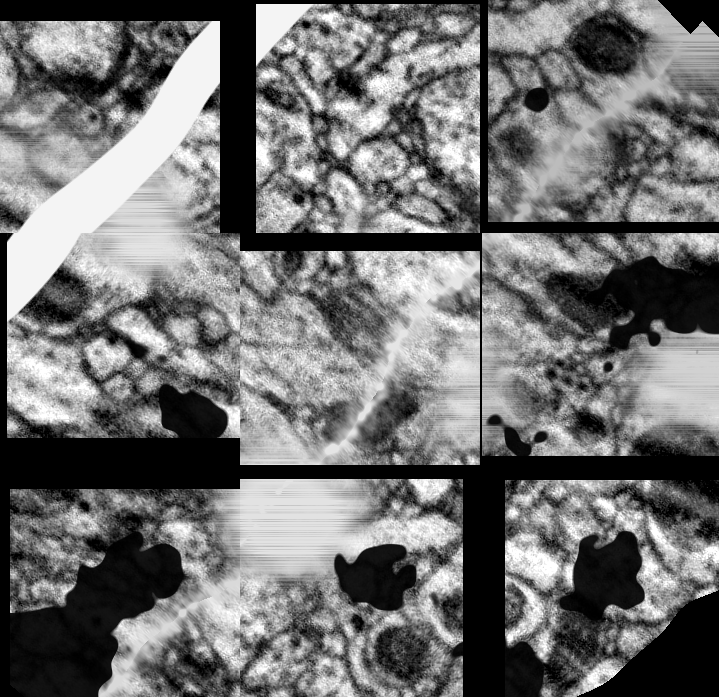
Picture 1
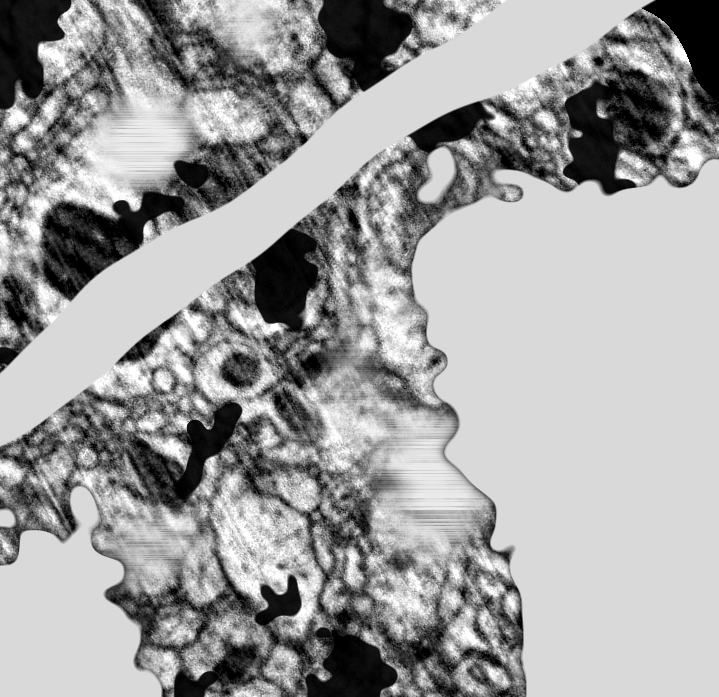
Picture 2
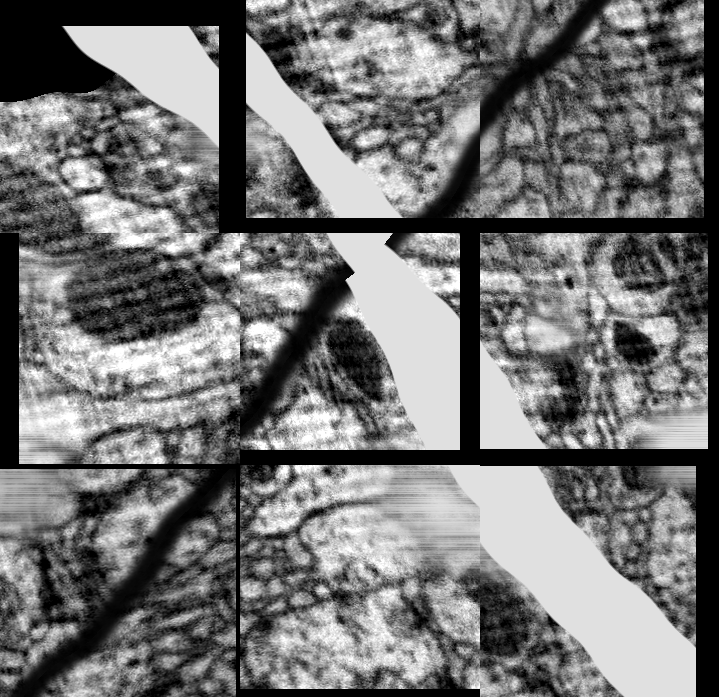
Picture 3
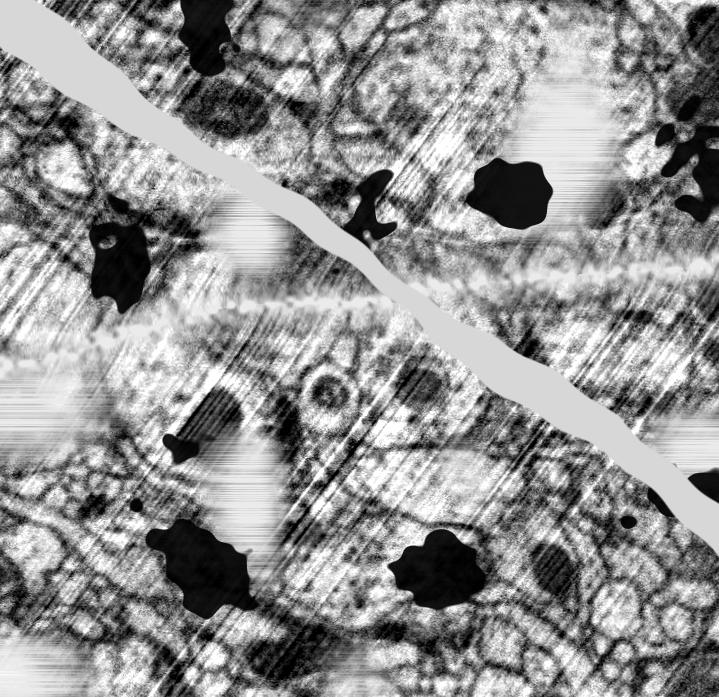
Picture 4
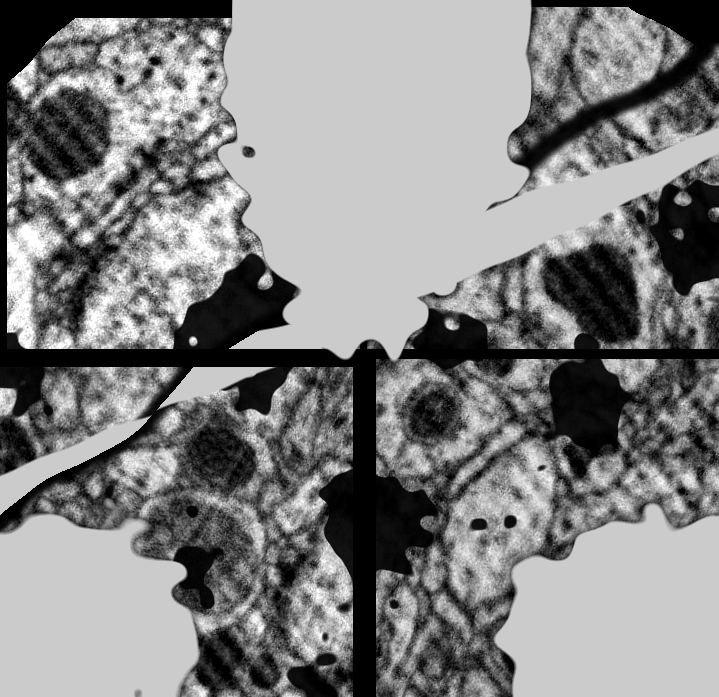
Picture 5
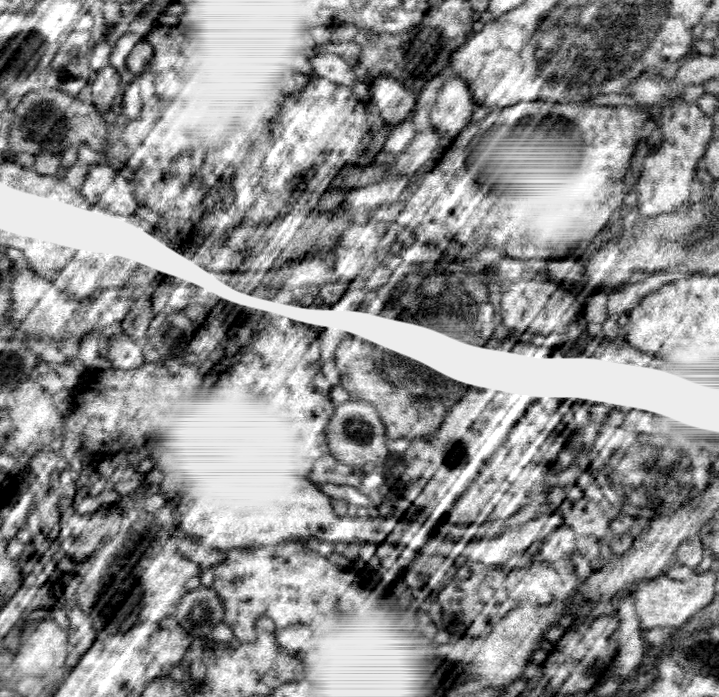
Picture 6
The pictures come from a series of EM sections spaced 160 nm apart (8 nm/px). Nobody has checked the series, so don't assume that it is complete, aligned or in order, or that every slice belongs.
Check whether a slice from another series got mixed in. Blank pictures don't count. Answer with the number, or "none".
none

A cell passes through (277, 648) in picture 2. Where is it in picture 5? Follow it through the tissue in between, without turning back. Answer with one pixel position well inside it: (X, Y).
(481, 690)

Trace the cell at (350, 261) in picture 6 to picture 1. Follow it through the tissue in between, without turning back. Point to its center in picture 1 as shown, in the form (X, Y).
(183, 330)

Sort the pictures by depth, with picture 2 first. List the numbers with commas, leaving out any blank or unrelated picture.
2, 5, 4, 6, 3, 1

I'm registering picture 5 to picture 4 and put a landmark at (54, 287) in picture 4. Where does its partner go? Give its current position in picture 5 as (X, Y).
(604, 52)

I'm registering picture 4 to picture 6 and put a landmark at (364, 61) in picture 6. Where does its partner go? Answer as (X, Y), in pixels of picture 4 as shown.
(390, 3)

